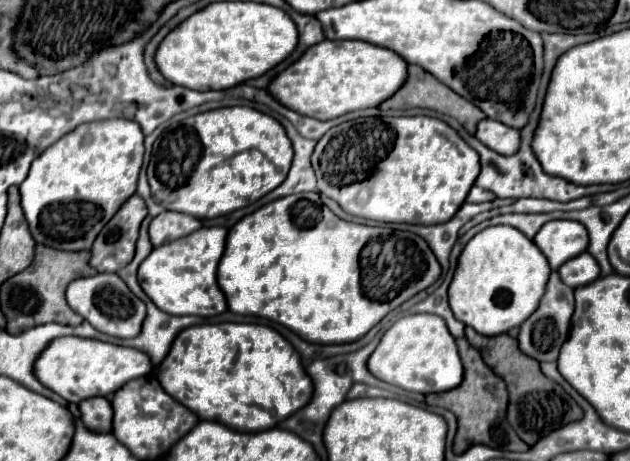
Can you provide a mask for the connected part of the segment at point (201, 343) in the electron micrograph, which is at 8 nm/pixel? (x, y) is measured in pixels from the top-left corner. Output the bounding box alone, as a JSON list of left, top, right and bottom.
[154,323,314,431]

